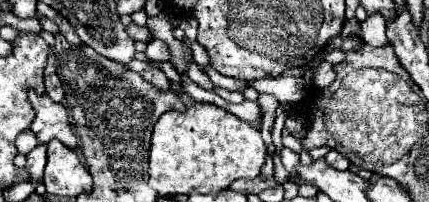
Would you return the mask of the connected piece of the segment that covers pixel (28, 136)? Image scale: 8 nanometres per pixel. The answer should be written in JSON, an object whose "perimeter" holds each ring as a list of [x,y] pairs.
{"perimeter":[[[26,129],[24,133],[20,133],[20,135],[18,135],[16,145],[18,145],[18,153],[28,155],[28,153],[38,145],[38,139],[36,139],[36,135],[34,135],[30,129]]]}

